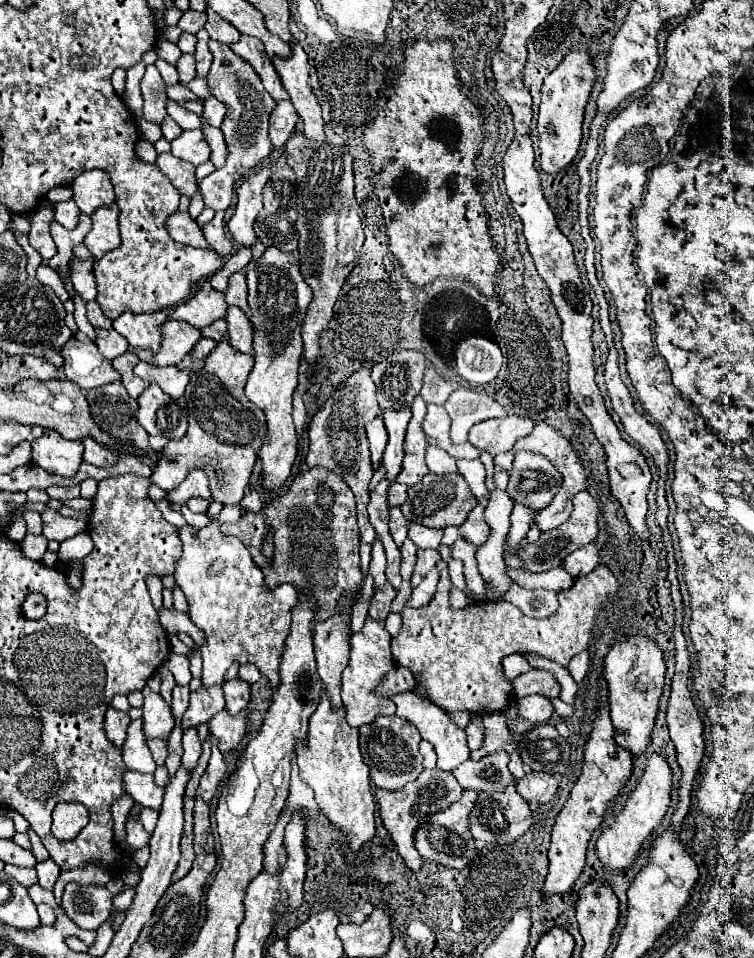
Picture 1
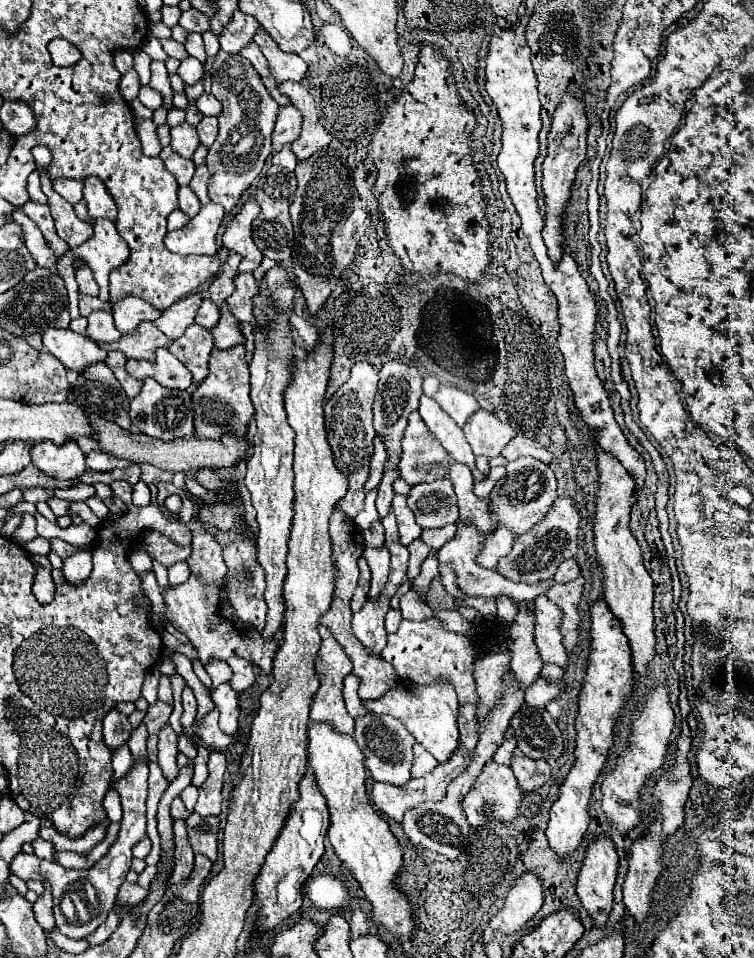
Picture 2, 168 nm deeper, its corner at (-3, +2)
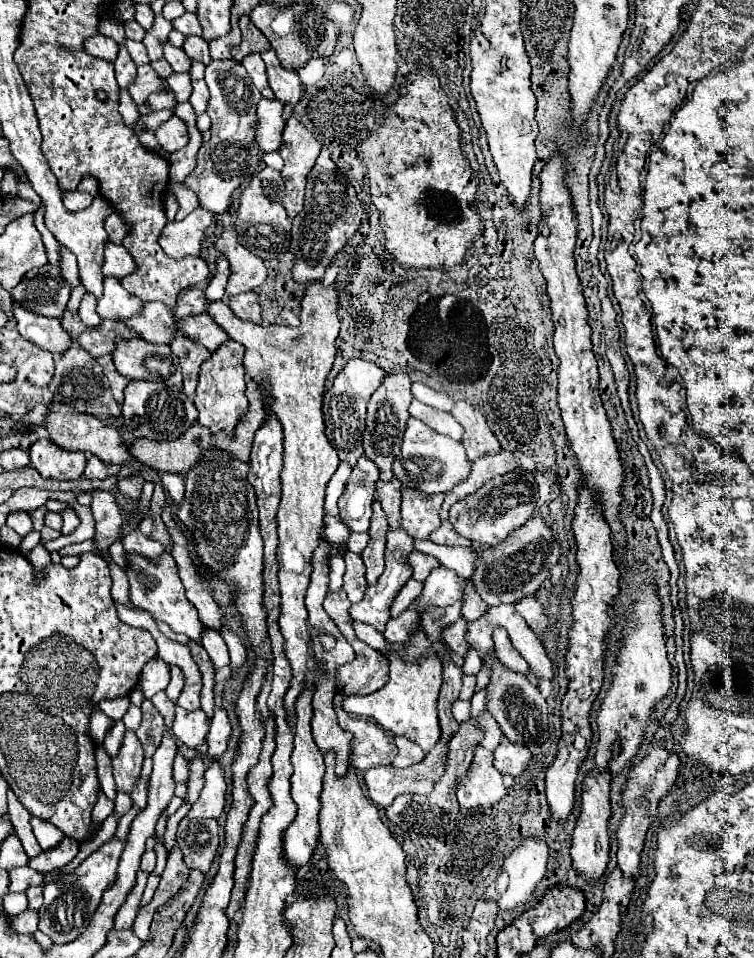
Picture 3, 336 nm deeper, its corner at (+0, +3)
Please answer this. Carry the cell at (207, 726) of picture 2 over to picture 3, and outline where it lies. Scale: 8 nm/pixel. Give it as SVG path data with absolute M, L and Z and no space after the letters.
M175 707L175 721L173 721L173 735L187 747L199 747L207 741L209 721L201 709L187 711L183 707Z

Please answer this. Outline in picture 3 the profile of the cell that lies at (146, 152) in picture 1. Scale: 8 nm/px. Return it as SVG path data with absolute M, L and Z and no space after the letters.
M119 89L119 113L125 121L125 125L135 125L137 119L139 119L139 111L137 111L137 105L133 103L131 95L127 89Z

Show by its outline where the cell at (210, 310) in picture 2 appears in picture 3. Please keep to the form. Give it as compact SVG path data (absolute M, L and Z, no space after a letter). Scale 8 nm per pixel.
M189 289L177 299L177 307L175 307L173 315L175 317L197 315L197 313L205 311L205 305L207 305L207 299L205 299L203 291L201 289Z

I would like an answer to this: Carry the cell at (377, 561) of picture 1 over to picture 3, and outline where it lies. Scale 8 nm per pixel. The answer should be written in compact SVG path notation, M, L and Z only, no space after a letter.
M359 457L353 467L351 477L347 479L345 491L337 501L341 521L357 533L369 531L371 503L375 497L375 481L379 479L379 469L367 457Z

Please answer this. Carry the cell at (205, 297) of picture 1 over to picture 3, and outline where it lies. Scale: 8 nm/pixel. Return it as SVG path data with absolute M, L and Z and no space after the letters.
M159 301L143 303L143 313L139 313L139 317L127 317L127 321L121 323L149 343L169 343L175 337L175 317L169 307Z

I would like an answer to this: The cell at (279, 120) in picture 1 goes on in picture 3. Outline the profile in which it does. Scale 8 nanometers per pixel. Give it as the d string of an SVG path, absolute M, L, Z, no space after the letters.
M261 99L257 105L257 127L255 139L263 153L277 151L281 145L281 133L285 127L283 119L283 103L273 99Z

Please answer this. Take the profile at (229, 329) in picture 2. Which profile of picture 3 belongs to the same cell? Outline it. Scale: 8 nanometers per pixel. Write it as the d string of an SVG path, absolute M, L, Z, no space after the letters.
M195 315L195 317L183 317L183 319L175 319L175 331L177 335L183 333L187 339L203 345L205 349L209 349L211 353L223 343L227 341L227 333L223 333L223 329L219 329L219 325L215 325L215 321L207 315Z

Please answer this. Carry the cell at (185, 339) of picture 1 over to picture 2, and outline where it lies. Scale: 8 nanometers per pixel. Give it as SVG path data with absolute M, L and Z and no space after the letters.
M142 322L138 326L138 334L122 336L118 342L102 344L100 348L108 350L108 352L120 350L128 358L134 358L134 360L150 360L150 358L154 358L154 350L168 348L170 344L172 344L172 340L166 338L152 322Z

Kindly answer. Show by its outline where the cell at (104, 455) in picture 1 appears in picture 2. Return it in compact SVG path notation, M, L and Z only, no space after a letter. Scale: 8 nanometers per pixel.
M92 450L90 454L86 454L86 468L90 468L90 470L104 472L104 470L126 468L126 466L130 466L130 462L120 460L120 458L114 458L114 456L104 454L104 452L98 452L98 450Z

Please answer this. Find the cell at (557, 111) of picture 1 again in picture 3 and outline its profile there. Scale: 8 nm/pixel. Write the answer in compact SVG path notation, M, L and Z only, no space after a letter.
M553 157L541 171L541 211L543 219L539 223L539 235L535 239L535 257L539 261L541 273L547 281L547 295L551 299L553 325L555 325L555 353L559 357L559 409L561 419L571 441L571 449L577 455L579 467L587 475L587 483L591 489L601 493L603 515L613 531L613 545L617 549L617 557L621 557L621 547L625 545L625 531L619 521L619 505L621 505L621 483L623 483L623 465L619 461L617 445L611 433L611 425L607 421L605 409L599 397L599 373L597 361L591 353L591 329L587 325L587 309L581 293L581 283L575 273L573 247L577 239L575 215L571 213L571 193L563 181L565 177L565 159Z

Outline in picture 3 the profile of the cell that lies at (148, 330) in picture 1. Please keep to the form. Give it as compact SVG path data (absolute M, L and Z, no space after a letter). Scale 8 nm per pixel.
M107 277L105 279L105 291L103 297L97 301L97 313L103 319L121 319L121 317L133 317L141 313L143 303L127 293L117 277Z

